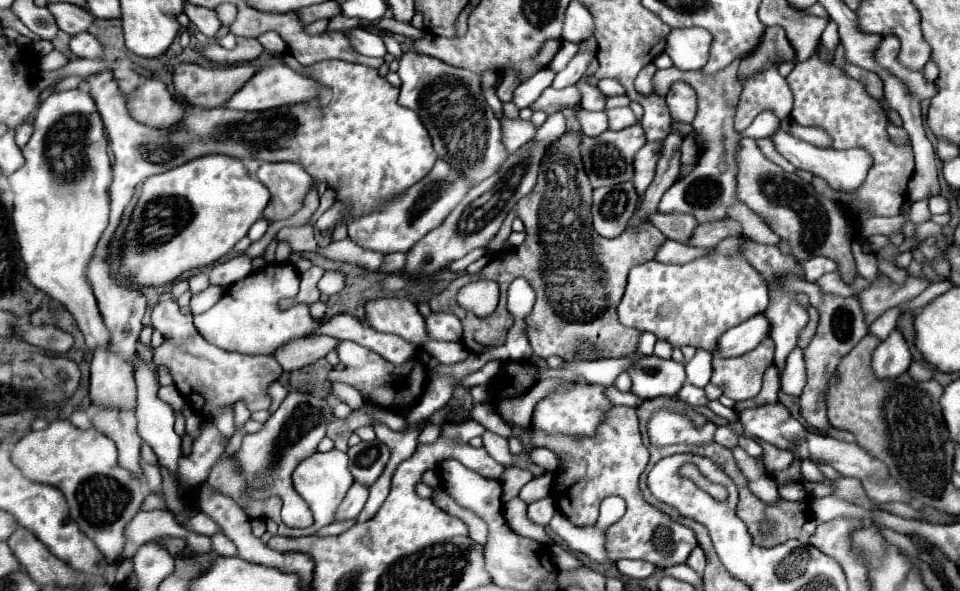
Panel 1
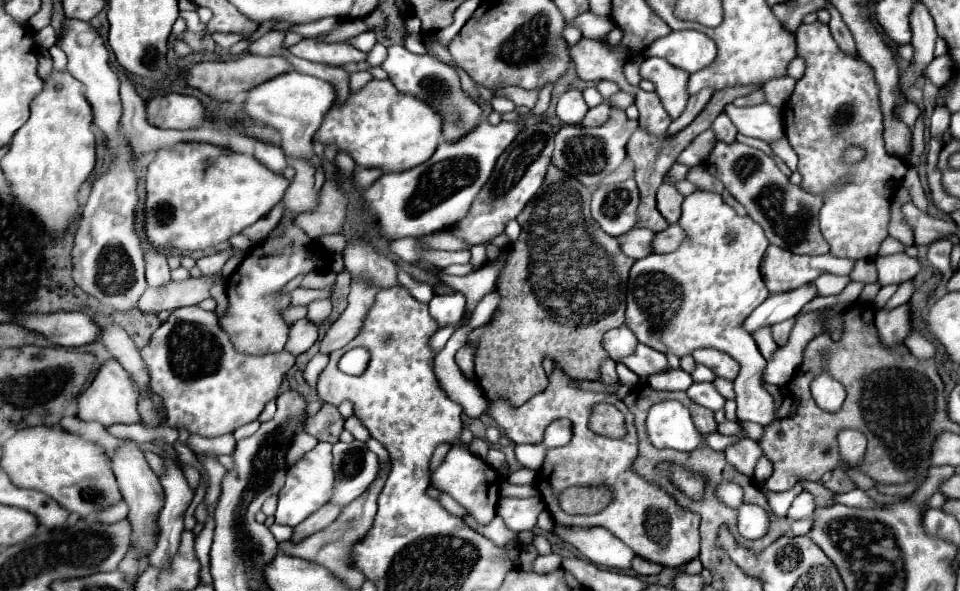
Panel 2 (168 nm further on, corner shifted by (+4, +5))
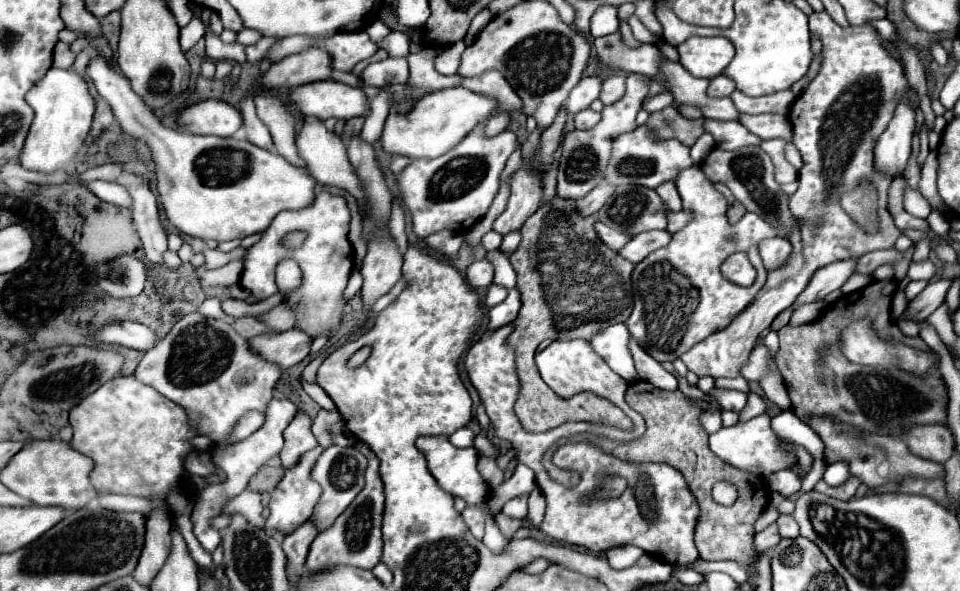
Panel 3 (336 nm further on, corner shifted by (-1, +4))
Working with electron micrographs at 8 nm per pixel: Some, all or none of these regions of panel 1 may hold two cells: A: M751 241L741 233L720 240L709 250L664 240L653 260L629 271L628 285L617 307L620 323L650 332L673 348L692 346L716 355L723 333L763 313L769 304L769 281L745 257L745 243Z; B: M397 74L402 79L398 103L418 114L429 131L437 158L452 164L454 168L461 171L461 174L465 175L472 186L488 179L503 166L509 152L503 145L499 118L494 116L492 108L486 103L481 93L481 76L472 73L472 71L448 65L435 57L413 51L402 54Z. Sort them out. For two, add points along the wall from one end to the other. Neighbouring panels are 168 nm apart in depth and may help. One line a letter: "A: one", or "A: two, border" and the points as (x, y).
A: two, border (709, 252), (683, 263), (667, 263), (653, 260)
B: one

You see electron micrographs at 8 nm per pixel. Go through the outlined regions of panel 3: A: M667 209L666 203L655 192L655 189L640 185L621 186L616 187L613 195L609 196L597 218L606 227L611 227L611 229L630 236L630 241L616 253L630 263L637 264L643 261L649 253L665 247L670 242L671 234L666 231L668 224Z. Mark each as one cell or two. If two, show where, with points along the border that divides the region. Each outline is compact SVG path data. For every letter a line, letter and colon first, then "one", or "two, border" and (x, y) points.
A: two, border (665, 230), (644, 230), (630, 236)

